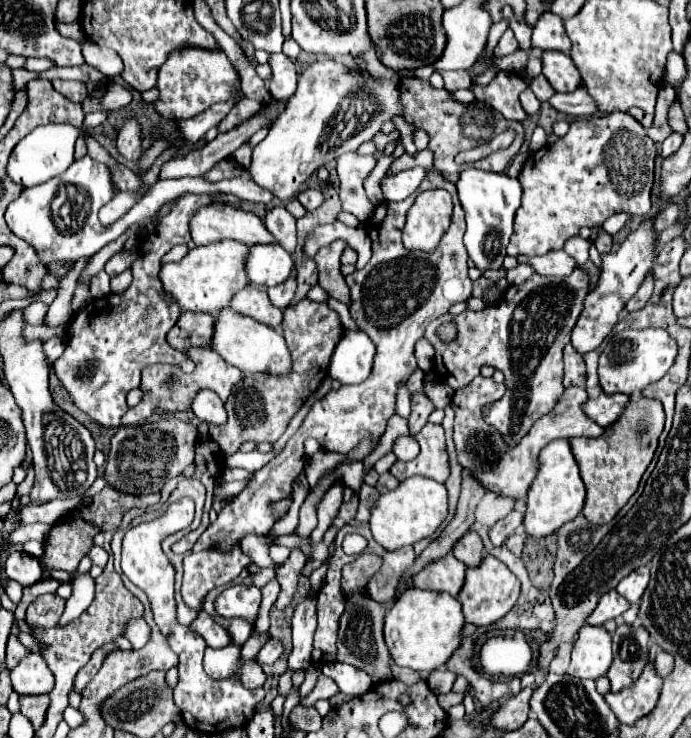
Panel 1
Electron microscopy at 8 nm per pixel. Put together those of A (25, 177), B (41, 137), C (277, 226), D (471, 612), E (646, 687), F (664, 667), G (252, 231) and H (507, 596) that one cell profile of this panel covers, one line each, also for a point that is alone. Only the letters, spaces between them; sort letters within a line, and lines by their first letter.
A B
C
D H
E
F
G

